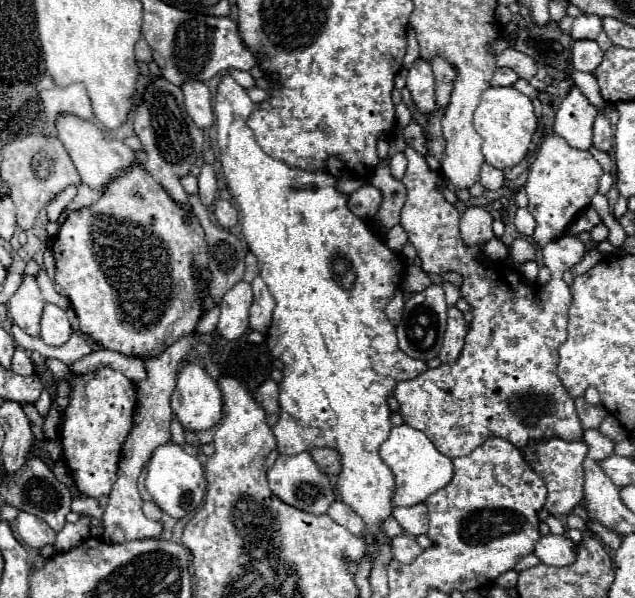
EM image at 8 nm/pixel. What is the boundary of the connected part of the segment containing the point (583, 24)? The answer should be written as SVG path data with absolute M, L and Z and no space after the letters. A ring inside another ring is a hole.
M578 16L574 20L574 26L572 26L572 32L570 36L574 40L596 40L596 36L602 32L602 20L598 16Z

